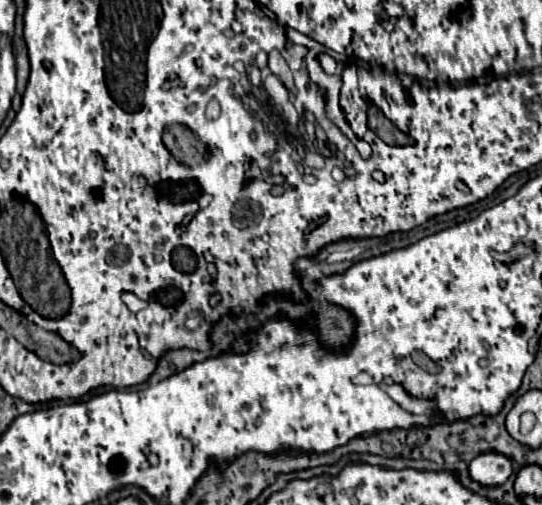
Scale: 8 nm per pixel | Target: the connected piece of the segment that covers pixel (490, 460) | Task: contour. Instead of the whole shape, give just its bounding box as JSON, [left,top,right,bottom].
[469,455,513,487]

